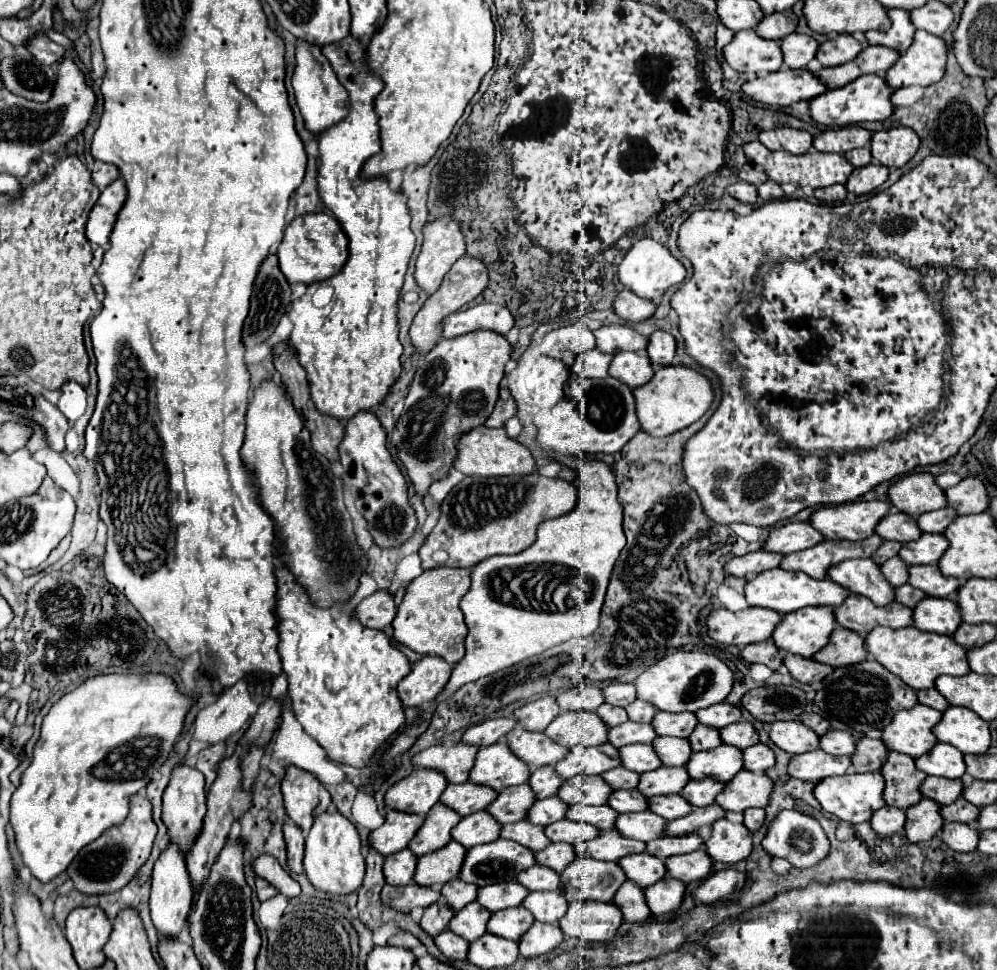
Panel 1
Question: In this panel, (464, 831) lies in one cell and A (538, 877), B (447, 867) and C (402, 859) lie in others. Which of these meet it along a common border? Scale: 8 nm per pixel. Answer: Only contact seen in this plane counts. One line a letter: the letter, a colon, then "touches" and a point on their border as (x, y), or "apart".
A: apart
B: touches (460, 843)
C: apart

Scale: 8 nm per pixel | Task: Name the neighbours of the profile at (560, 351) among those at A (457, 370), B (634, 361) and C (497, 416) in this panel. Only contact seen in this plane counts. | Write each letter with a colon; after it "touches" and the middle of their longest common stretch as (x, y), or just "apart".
A: apart
B: apart
C: apart

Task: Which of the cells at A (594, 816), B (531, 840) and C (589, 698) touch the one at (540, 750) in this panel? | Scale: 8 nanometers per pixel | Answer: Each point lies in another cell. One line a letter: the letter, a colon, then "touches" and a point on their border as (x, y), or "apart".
A: apart
B: apart
C: apart

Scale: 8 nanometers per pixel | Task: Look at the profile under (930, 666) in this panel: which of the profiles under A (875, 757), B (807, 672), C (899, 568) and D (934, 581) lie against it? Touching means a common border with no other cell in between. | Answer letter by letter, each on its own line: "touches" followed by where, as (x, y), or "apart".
A: apart
B: apart
C: apart
D: apart

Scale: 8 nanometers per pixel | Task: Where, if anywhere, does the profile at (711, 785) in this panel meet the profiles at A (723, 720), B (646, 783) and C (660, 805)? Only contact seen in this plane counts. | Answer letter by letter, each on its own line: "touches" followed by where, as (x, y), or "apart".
A: apart
B: touches (684, 785)
C: touches (686, 799)

